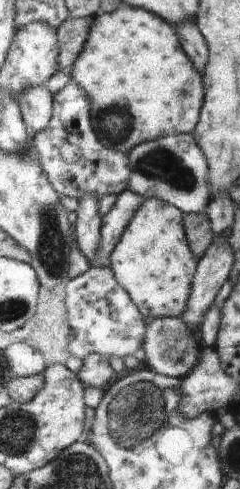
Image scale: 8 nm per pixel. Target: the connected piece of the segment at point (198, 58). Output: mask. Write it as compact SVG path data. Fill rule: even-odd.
M183 22L174 26L185 54L191 58L193 68L202 73L208 61L208 48L196 22Z

